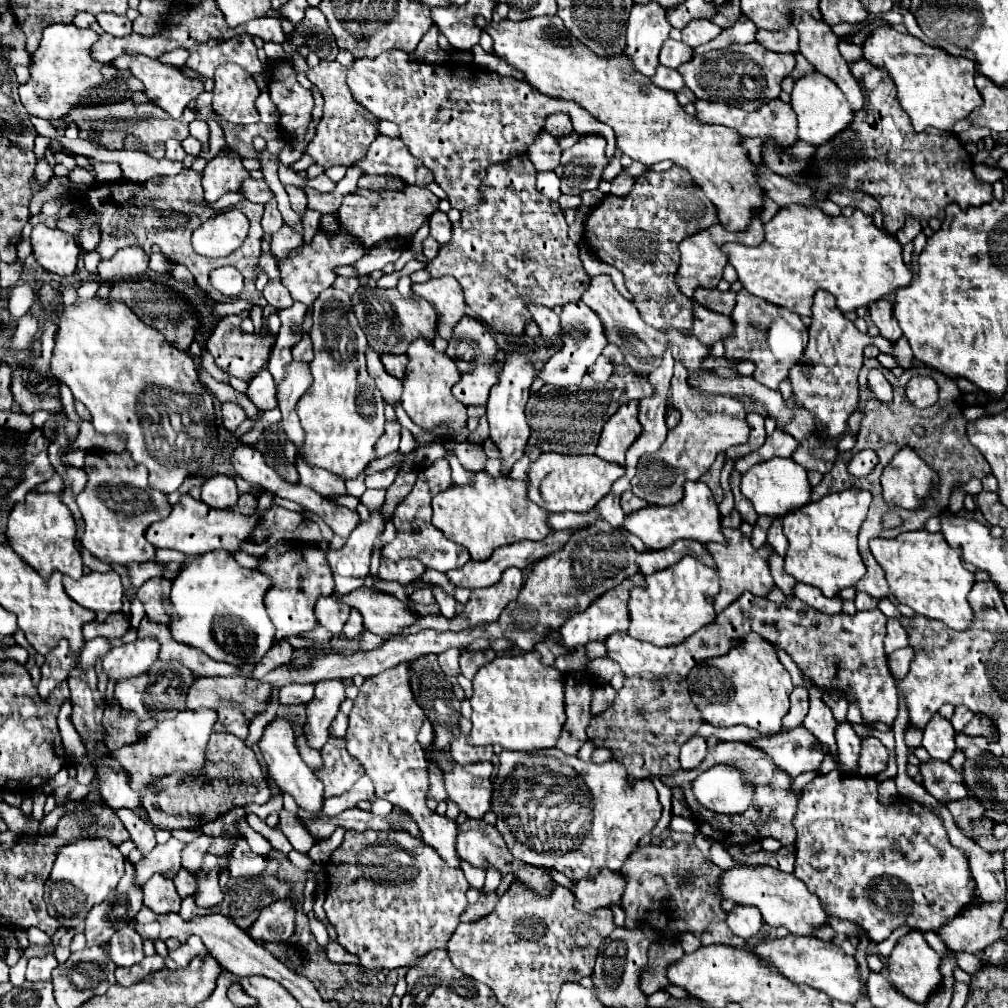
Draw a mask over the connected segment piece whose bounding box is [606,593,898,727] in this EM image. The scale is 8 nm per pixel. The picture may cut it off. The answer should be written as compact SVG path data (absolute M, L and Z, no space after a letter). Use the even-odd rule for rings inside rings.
M744 593L738 601L718 613L706 629L700 629L698 633L694 633L694 637L688 637L686 641L682 641L682 645L657 647L646 645L630 637L628 633L612 633L606 639L606 649L608 657L620 665L626 677L640 673L652 673L656 677L678 673L686 677L698 661L728 653L732 643L736 639L742 639L750 631L782 647L804 671L804 675L814 681L816 687L836 687L842 691L852 687L856 691L864 723L886 723L892 727L898 715L898 695L896 681L888 669L884 653L886 617L878 609L858 611L854 617L846 613L840 613L838 617L826 617L800 599L788 599L784 605L776 605L768 599Z

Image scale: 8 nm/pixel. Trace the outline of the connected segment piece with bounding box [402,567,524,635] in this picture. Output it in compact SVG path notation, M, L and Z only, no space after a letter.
M510 567L506 569L506 573L502 573L502 579L498 581L498 585L492 585L492 587L486 587L486 589L474 589L470 599L466 601L464 605L464 611L460 617L454 617L454 619L445 618L442 614L427 614L420 615L420 621L416 621L414 625L411 625L406 629L406 633L402 635L408 635L408 633L417 633L422 629L436 629L438 631L462 631L462 629L470 629L470 627L476 627L478 623L486 623L486 621L496 621L502 613L502 609L514 601L518 597L518 591L524 583L524 577L522 577L522 571L518 567Z

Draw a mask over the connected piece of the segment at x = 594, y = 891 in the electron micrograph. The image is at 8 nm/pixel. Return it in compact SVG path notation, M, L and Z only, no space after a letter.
M600 869L598 877L576 881L574 895L578 897L578 909L594 913L598 909L620 905L626 889L626 877L610 869Z

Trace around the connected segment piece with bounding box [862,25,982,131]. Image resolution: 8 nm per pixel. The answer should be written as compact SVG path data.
M888 25L876 27L864 39L862 53L872 65L888 71L898 89L898 101L916 131L924 131L926 127L952 131L956 119L964 119L982 103L982 97L974 87L974 61L966 57L948 55L946 51L930 47L908 33L898 33Z

